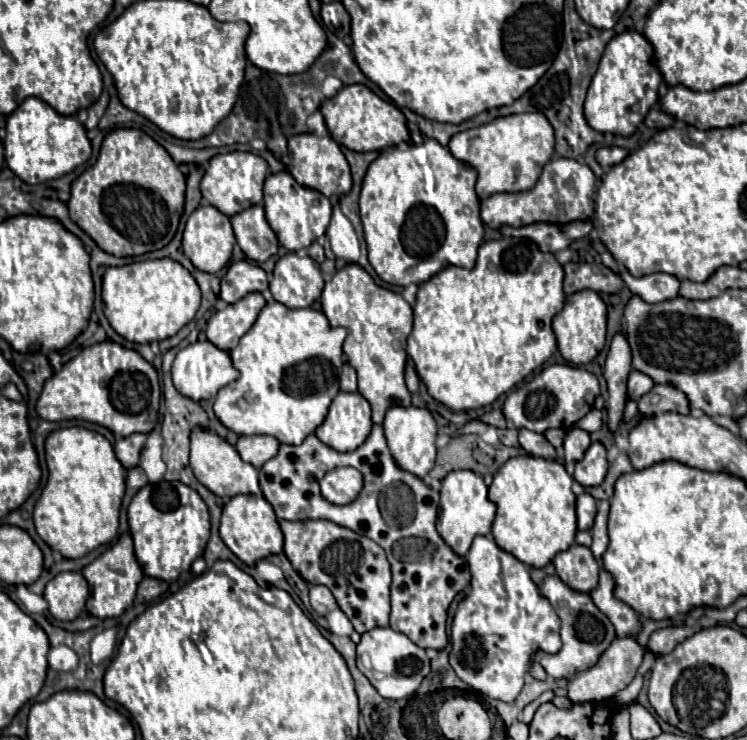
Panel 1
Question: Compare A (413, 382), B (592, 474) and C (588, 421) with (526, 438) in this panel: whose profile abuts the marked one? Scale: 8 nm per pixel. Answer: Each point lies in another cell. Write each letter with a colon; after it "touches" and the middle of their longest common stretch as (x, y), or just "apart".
A: apart
B: apart
C: apart

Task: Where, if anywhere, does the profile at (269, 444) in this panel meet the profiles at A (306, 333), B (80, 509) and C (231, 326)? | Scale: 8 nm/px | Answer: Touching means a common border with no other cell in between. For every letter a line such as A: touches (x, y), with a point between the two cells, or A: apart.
A: touches (262, 434)
B: apart
C: apart

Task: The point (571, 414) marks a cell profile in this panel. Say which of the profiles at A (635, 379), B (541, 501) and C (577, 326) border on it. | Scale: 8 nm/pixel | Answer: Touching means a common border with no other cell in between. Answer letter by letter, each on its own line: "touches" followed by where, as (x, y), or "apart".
A: apart
B: apart
C: touches (573, 364)

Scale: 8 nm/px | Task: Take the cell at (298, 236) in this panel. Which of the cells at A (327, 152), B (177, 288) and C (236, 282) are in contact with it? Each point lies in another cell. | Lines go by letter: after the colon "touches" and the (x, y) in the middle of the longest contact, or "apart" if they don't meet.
A: touches (307, 187)
B: apart
C: apart

